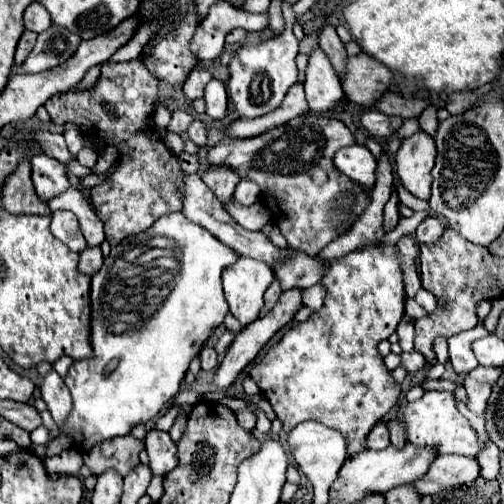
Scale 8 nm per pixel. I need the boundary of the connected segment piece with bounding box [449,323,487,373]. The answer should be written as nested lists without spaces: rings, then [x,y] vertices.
[[[479,323],[479,325],[475,325],[475,329],[461,331],[449,339],[449,357],[451,357],[449,361],[455,369],[455,373],[469,373],[471,369],[475,369],[479,365],[471,351],[471,343],[483,335],[487,335],[487,329],[483,327],[483,323]]]

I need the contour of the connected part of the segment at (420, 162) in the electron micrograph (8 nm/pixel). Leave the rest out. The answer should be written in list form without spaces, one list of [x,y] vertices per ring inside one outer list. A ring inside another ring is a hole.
[[[417,131],[401,143],[395,155],[397,175],[401,177],[403,187],[419,199],[429,199],[431,195],[431,169],[435,153],[437,149],[433,145],[433,137],[425,131]]]

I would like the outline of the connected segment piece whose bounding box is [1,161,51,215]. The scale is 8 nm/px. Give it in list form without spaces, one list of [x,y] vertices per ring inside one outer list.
[[[21,161],[17,171],[5,181],[1,203],[11,213],[35,213],[35,215],[51,215],[51,209],[45,201],[39,201],[35,187],[31,183],[31,165],[29,161]]]

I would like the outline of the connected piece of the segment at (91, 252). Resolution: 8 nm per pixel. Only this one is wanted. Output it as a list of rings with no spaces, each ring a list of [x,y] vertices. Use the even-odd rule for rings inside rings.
[[[87,247],[79,259],[79,271],[85,275],[93,275],[101,269],[101,263],[103,263],[101,249],[99,247]]]

